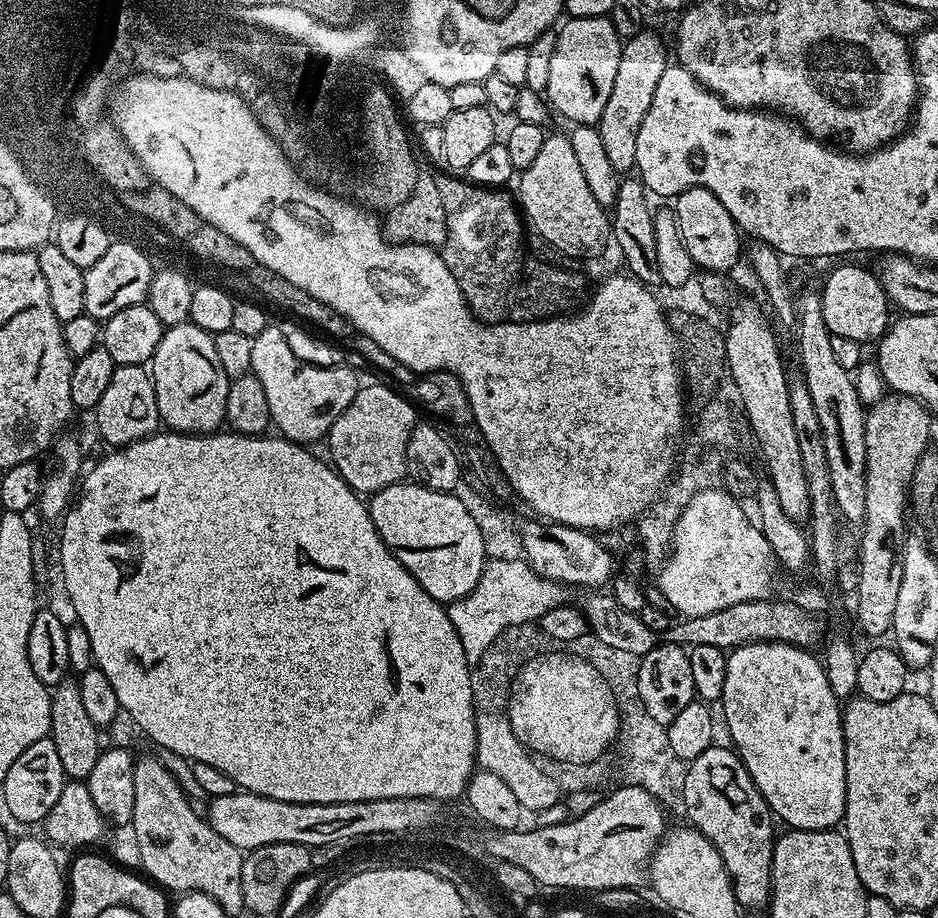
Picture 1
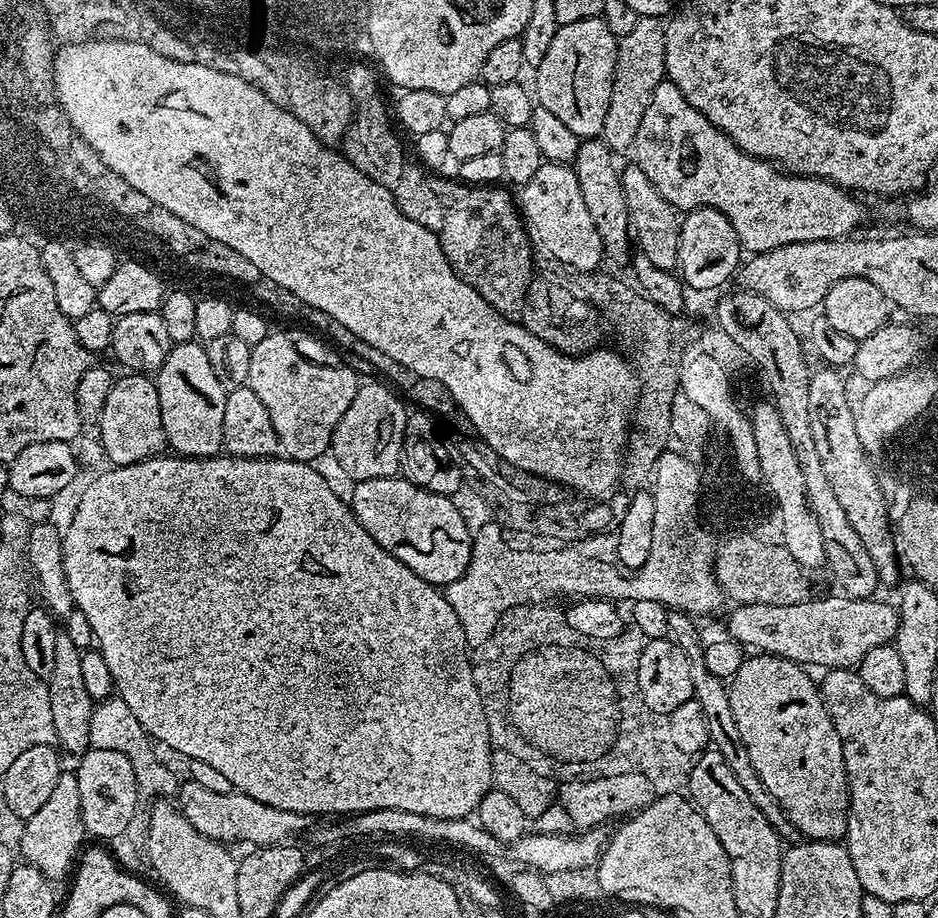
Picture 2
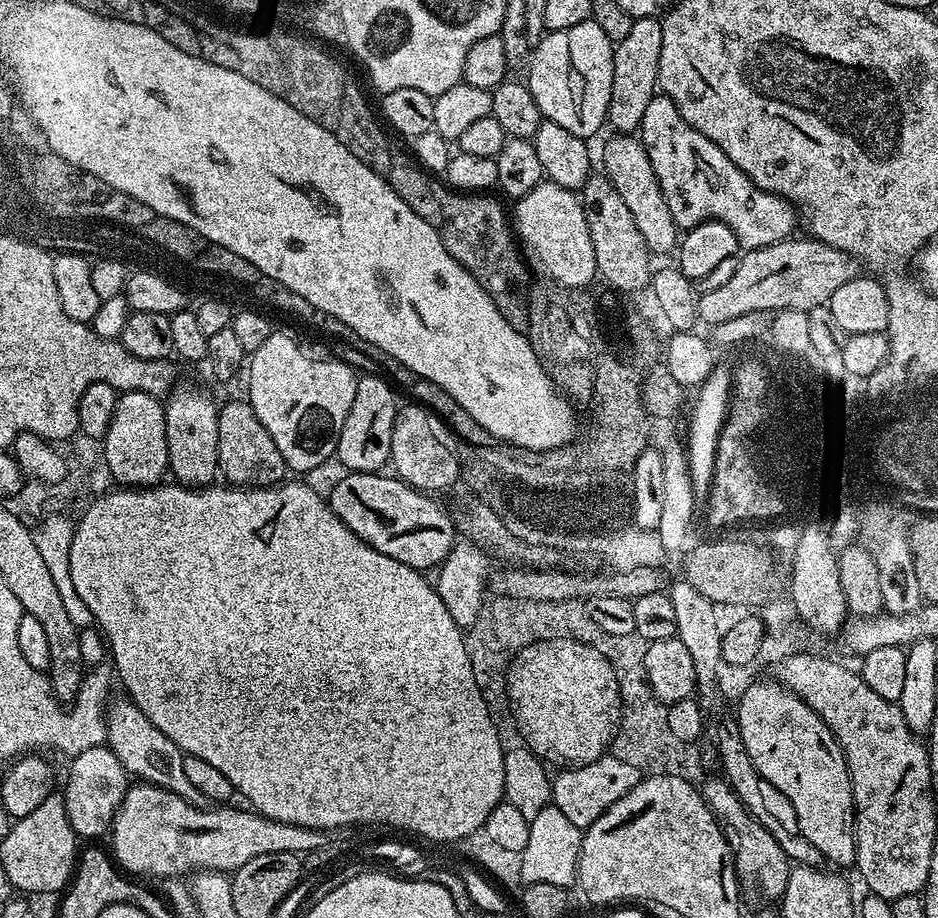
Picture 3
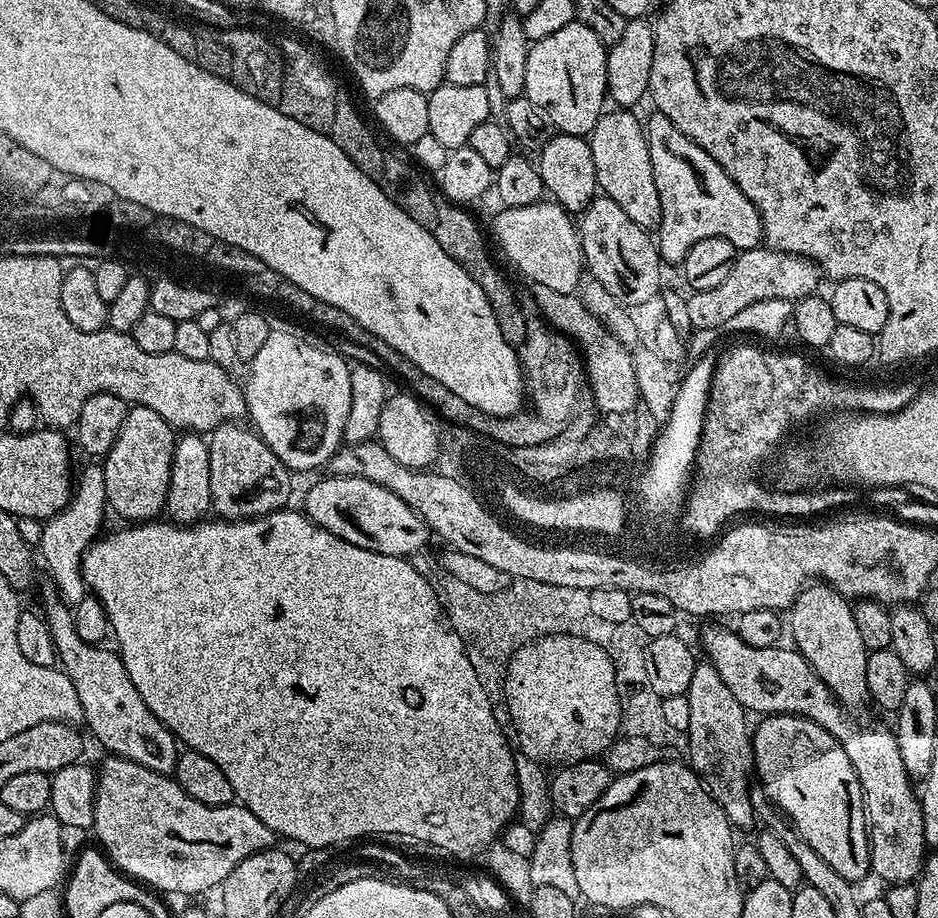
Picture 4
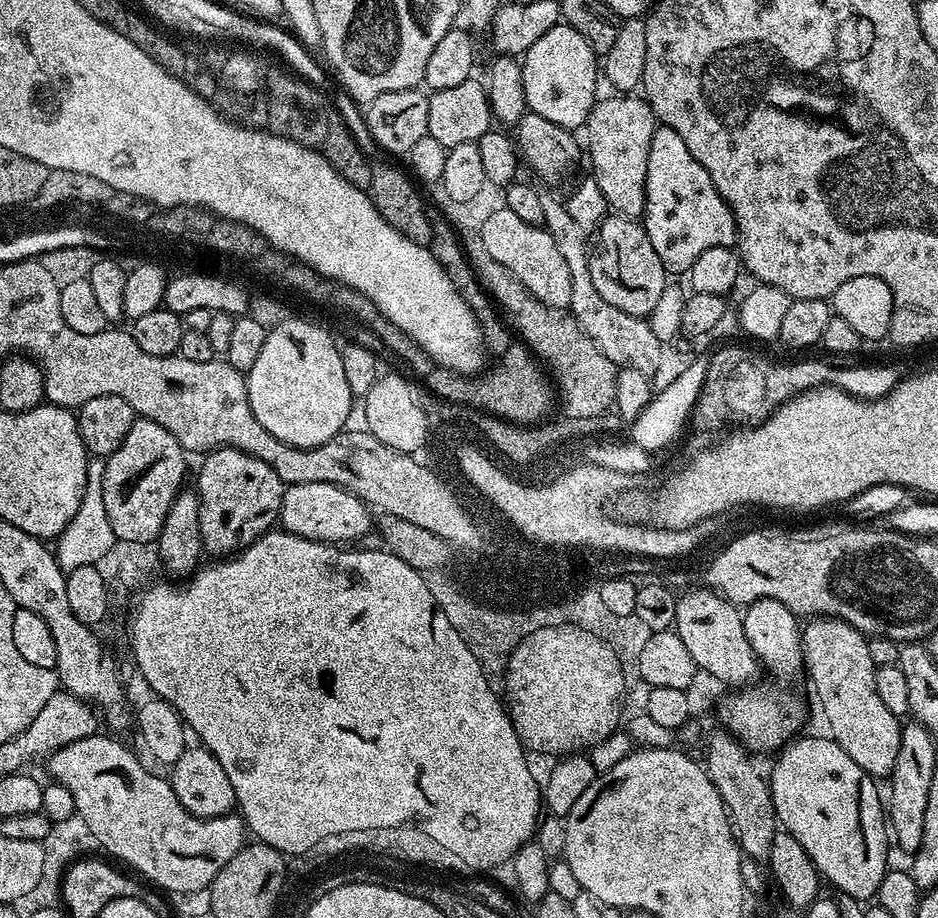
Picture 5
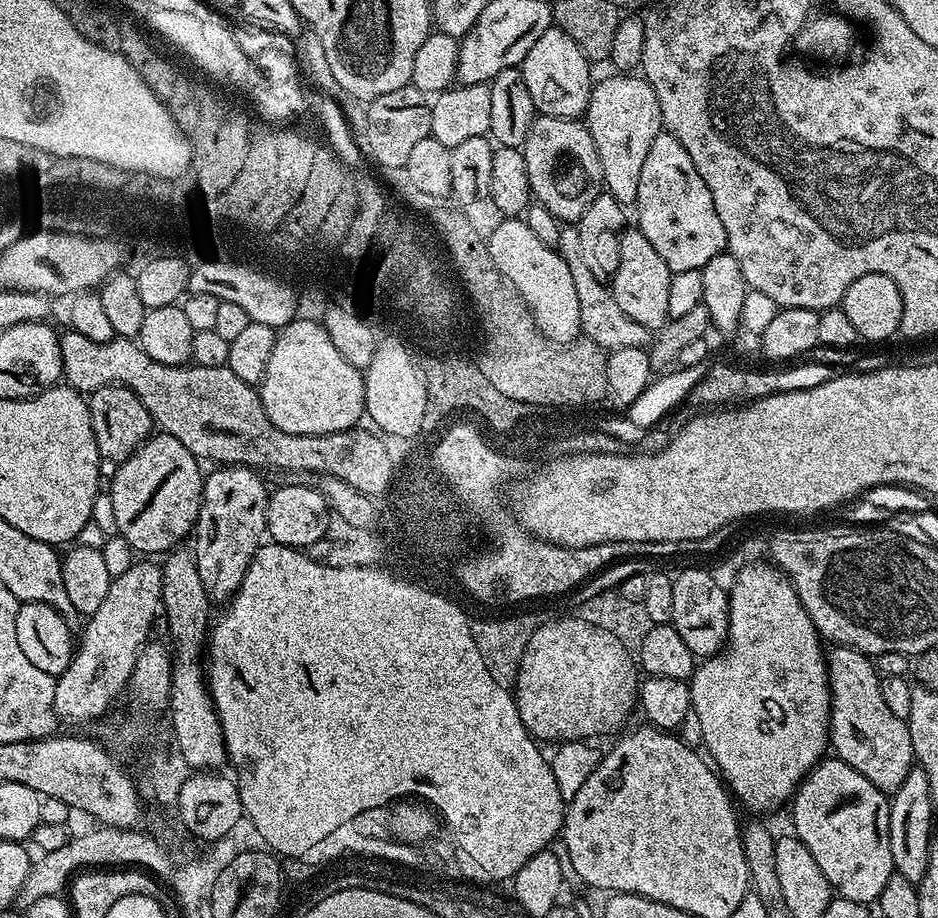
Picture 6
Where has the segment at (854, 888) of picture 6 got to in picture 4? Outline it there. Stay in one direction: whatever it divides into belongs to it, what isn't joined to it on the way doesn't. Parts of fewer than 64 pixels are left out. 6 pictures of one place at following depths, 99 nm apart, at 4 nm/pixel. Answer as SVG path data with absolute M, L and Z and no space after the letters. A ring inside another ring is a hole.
M768 714L760 725L751 733L755 775L759 778L759 787L763 789L769 801L777 804L788 815L796 832L808 843L813 857L838 870L842 878L859 882L869 875L870 846L868 845L868 823L864 817L864 791L854 774L854 762L846 758L846 750L822 726L810 722L801 716L778 716Z

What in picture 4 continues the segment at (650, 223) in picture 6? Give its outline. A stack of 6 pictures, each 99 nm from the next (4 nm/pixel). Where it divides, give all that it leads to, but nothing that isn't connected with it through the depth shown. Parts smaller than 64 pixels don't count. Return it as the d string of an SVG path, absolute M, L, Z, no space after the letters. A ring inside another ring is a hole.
M658 111L646 120L650 166L654 170L654 186L658 186L658 198L662 206L660 227L655 233L656 248L665 265L683 265L690 246L702 242L702 238L726 238L737 250L761 247L764 224L758 210L728 174L702 150L670 118Z

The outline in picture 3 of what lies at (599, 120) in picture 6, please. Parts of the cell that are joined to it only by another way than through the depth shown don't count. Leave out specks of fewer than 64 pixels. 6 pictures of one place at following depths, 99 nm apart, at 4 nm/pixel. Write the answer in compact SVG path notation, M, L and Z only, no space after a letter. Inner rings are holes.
M616 134L613 137L604 148L603 175L607 176L614 190L618 190L619 196L626 202L630 218L634 218L634 226L638 226L638 234L642 234L642 242L646 242L649 253L657 257L667 252L675 253L678 248L678 229L674 218L670 218L670 206L666 206L666 198L658 186L654 166L650 166L644 145L632 134Z

